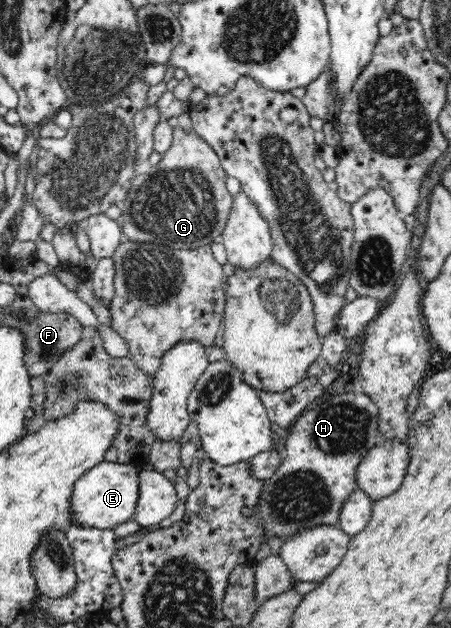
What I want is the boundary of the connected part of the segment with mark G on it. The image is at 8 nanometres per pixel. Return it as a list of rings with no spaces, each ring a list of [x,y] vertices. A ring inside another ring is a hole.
[[[177,126],[172,130],[172,146],[162,156],[163,159],[151,165],[145,174],[132,178],[131,192],[121,202],[123,214],[120,221],[127,241],[155,243],[175,250],[193,250],[218,242],[230,216],[233,196],[227,191],[227,174],[223,171],[217,153],[192,127],[186,133]]]

